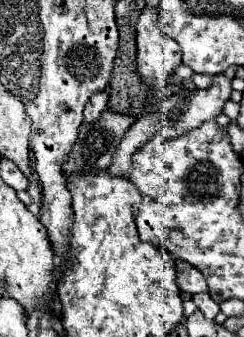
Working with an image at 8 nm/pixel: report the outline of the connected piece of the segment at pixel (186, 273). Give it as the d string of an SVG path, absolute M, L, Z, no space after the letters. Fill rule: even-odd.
M176 261L176 271L178 271L178 287L180 287L180 291L192 293L192 295L208 291L206 279L196 267L192 267L192 265L184 263L184 261Z

